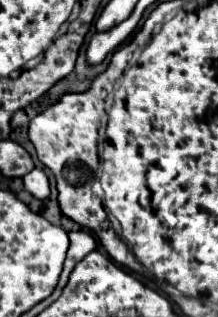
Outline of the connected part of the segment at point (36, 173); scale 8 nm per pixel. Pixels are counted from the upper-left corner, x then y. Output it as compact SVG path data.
M32 169L24 175L24 187L28 193L32 193L36 199L46 199L50 195L48 177L42 169Z

